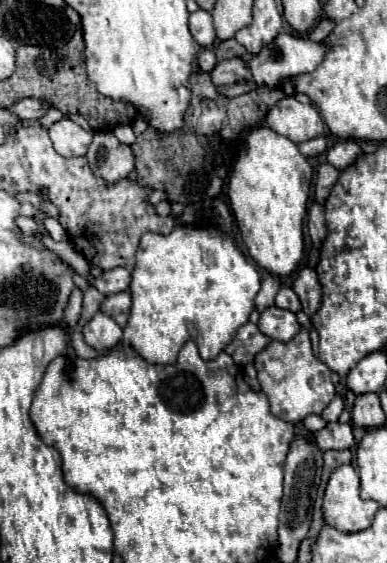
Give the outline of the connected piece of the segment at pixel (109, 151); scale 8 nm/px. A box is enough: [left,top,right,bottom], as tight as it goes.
[86,130,136,184]

